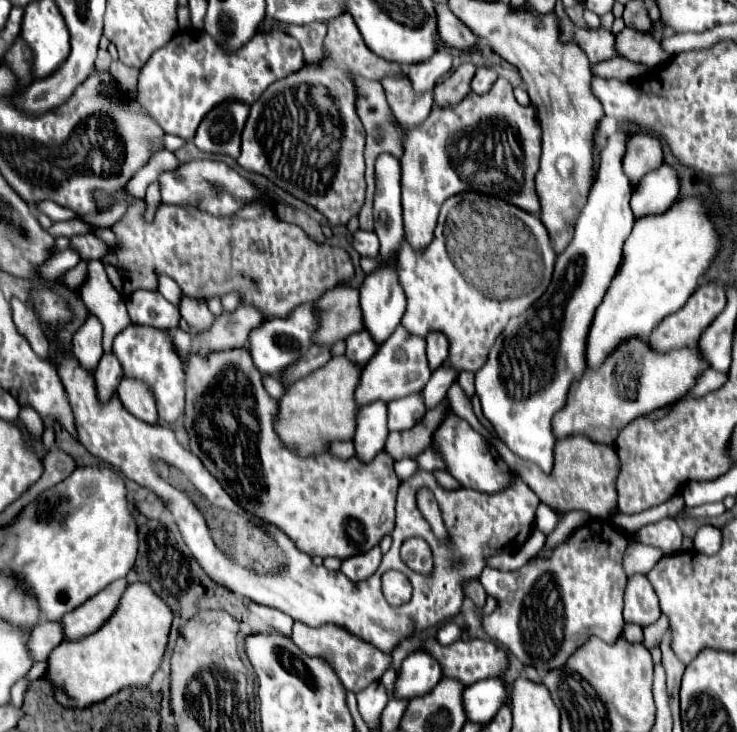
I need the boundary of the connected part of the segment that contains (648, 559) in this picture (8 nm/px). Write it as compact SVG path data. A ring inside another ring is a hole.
M631 545L631 549L627 549L623 557L625 573L649 573L649 569L659 561L661 555L663 551L655 545Z

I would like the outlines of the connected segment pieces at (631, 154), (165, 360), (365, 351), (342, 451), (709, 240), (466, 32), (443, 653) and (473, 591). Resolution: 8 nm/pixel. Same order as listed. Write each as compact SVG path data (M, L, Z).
M637 133L629 137L625 147L623 171L635 187L649 171L657 169L663 163L663 151L659 139L649 133Z
M129 325L117 333L113 341L113 355L123 367L123 377L145 381L149 391L155 395L159 421L175 423L183 415L185 407L185 369L183 361L175 351L173 335L167 329L157 329L149 325Z
M359 331L359 333L353 333L345 339L347 343L347 351L345 351L345 357L363 367L365 361L369 361L369 357L373 357L373 353L377 351L377 345L373 345L373 339L369 337L369 333L365 331Z
M335 441L335 443L331 443L329 449L337 459L349 459L353 455L353 443L351 441Z
M697 197L675 201L661 215L637 219L623 245L621 267L597 307L589 329L585 351L587 369L599 369L613 349L631 337L647 339L663 317L681 309L681 305L685 305L689 295L697 289L699 279L707 271L717 247L717 231L705 205Z
M437 3L437 19L439 19L439 37L449 47L457 49L473 49L479 45L477 35L465 27L447 7L447 3Z
M429 637L423 641L423 651L433 653L435 659L437 657L441 661L445 659L445 665L441 665L443 675L453 677L463 685L473 685L485 677L503 677L509 667L509 655L493 641L487 641L487 639L459 639L459 645L457 641L451 645L441 645L435 637Z
M475 579L475 581L465 581L463 593L465 593L465 597L469 597L477 607L481 607L481 605L485 603L485 599L487 599L487 593L485 593L485 589L483 589L483 585L481 585L479 579Z

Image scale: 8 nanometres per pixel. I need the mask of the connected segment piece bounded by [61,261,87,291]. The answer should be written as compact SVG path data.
M81 261L77 267L69 269L65 275L61 275L61 281L63 281L65 287L71 289L71 291L73 291L73 289L79 289L81 283L85 281L85 273L87 273L87 263Z

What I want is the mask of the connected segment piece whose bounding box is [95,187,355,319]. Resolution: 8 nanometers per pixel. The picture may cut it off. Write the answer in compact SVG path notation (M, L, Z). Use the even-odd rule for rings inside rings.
M125 187L117 189L117 193L97 191L95 199L97 199L97 205L101 207L127 201L127 213L111 227L111 231L117 235L117 243L109 245L107 253L101 257L101 263L107 271L109 281L123 297L131 297L139 289L157 291L159 275L165 273L179 283L179 287L183 289L187 297L211 299L211 297L223 297L229 291L235 291L241 295L241 303L253 305L255 309L261 311L265 319L275 319L275 317L289 317L299 305L315 301L327 289L351 281L355 275L355 267L345 249L331 247L327 243L315 243L301 227L279 219L263 203L249 205L241 209L239 213L235 213L233 217L213 217L193 207L161 203L155 211L153 221L147 221L145 199L131 197Z

